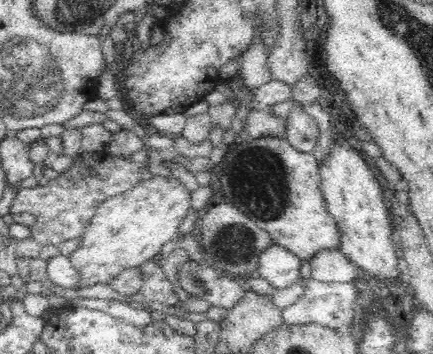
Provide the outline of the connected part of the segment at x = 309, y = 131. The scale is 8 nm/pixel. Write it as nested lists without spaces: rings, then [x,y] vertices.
[[[296,103],[285,120],[286,139],[290,145],[301,154],[302,152],[313,153],[320,140],[320,129],[312,116],[304,112],[304,105]]]

